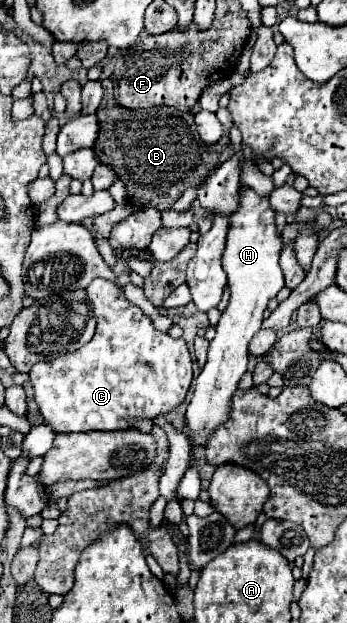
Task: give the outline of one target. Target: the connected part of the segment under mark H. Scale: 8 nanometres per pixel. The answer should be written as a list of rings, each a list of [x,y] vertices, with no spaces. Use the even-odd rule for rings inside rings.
[[[240,186],[238,208],[230,216],[230,230],[222,254],[222,268],[228,276],[228,288],[230,288],[230,304],[216,326],[216,336],[210,342],[208,350],[208,362],[202,368],[200,376],[196,378],[194,396],[188,404],[186,436],[192,444],[192,454],[190,454],[190,468],[178,484],[180,498],[196,500],[200,494],[200,476],[194,466],[194,454],[204,450],[208,434],[212,434],[220,424],[224,424],[230,410],[230,396],[236,392],[242,374],[248,370],[248,344],[262,326],[264,320],[262,314],[268,306],[268,300],[274,298],[284,286],[284,274],[278,266],[282,236],[276,228],[274,216],[276,212],[270,208],[268,196],[260,196],[252,188]]]

